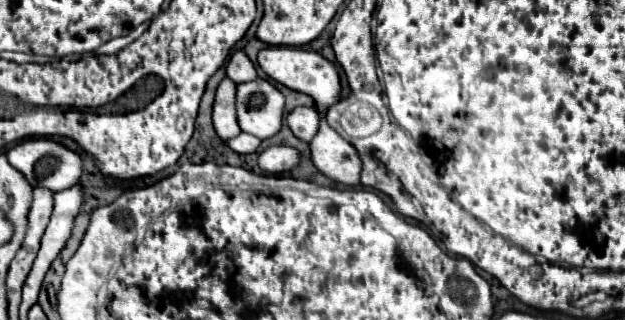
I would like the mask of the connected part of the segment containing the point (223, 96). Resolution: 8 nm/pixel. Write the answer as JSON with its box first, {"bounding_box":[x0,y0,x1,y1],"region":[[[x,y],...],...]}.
{"bounding_box":[213,77,241,141],"region":[[[225,77],[221,85],[217,87],[217,97],[213,105],[213,121],[217,127],[217,135],[223,141],[229,141],[231,137],[237,137],[241,133],[237,123],[237,109],[235,109],[235,83]]]}

